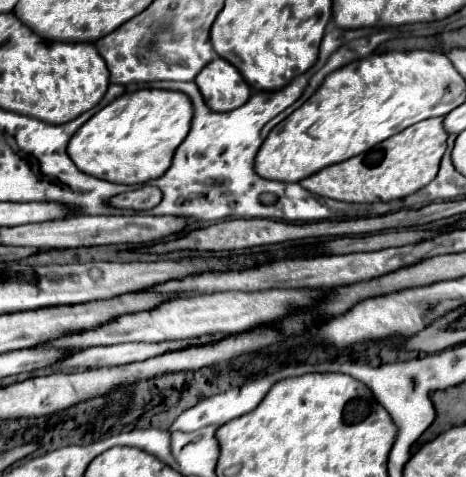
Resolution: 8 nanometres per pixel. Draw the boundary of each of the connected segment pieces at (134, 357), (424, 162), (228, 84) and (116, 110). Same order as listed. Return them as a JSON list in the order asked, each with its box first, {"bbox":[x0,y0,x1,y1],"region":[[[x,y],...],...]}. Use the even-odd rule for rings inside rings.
[{"bbox":[53,333,229,369],"region":[[[215,333],[215,335],[195,337],[195,339],[181,339],[181,341],[121,343],[121,345],[109,345],[109,347],[89,347],[89,349],[77,351],[75,355],[67,357],[65,361],[61,361],[53,367],[63,369],[63,367],[117,367],[117,365],[129,365],[129,363],[137,363],[137,361],[147,361],[151,357],[171,353],[171,351],[213,345],[213,343],[217,343],[225,337],[229,337],[229,333]]]},{"bbox":[299,117,449,203],"region":[[[443,117],[425,119],[375,145],[369,153],[351,157],[345,163],[325,167],[319,173],[299,181],[299,185],[319,197],[329,197],[345,203],[377,203],[403,199],[435,179],[441,157],[447,151],[447,137],[449,135],[443,127]]]},{"bbox":[195,59,251,111],"region":[[[213,59],[195,79],[205,103],[213,111],[233,111],[247,103],[251,87],[225,59]]]},{"bbox":[67,89,193,185],"region":[[[139,89],[125,93],[83,123],[67,145],[67,153],[79,171],[123,185],[139,185],[161,177],[175,149],[189,133],[193,117],[191,99],[179,91]]]}]

